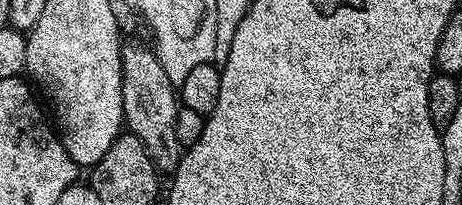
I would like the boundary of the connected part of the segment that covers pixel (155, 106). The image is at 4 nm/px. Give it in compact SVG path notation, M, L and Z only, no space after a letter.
M132 41L123 46L120 50L120 57L124 62L122 63L122 71L124 72L124 82L122 83L122 87L120 90L122 91L122 103L124 104L124 120L123 124L126 126L127 132L133 133L135 137L138 139L142 139L142 147L146 147L146 151L150 155L150 159L156 165L156 172L161 175L172 175L175 174L176 169L180 165L180 161L184 157L185 146L182 146L178 143L178 131L174 131L174 125L176 123L176 116L178 115L178 111L181 106L178 104L178 89L177 86L174 86L170 83L170 78L166 76L166 70L162 68L162 63L158 59L158 55L156 54L155 48L149 47L148 49L144 45L139 45L138 42Z

